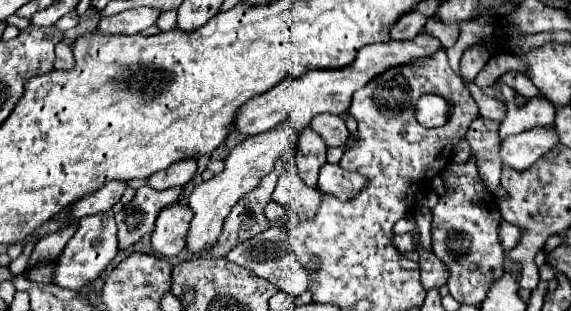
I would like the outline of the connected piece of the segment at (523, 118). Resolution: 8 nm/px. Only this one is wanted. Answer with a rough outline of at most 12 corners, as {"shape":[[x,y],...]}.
{"shape":[[501,83],[507,117],[501,139],[551,125],[555,107],[545,99],[529,99],[515,105],[515,93]]}

